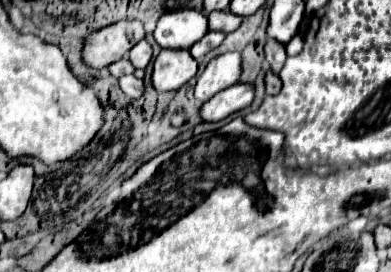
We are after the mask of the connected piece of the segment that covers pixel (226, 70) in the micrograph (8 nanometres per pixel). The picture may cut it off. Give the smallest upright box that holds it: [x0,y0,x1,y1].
[194,53,242,103]

